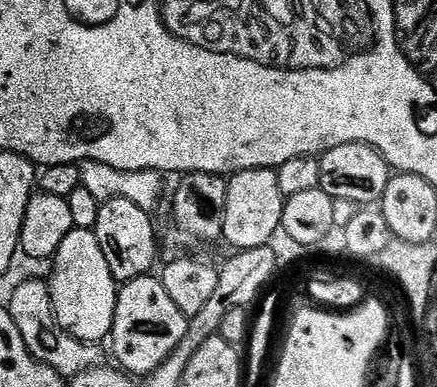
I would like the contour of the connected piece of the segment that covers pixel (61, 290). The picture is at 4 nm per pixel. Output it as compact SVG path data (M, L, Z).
M73 228L66 236L66 240L62 240L55 258L51 259L50 266L52 266L52 278L47 279L47 284L58 324L66 332L70 332L70 336L74 336L78 340L89 344L103 343L103 338L105 341L112 333L118 283L115 276L110 272L110 267L106 265L106 255L98 244L98 236L95 230Z

